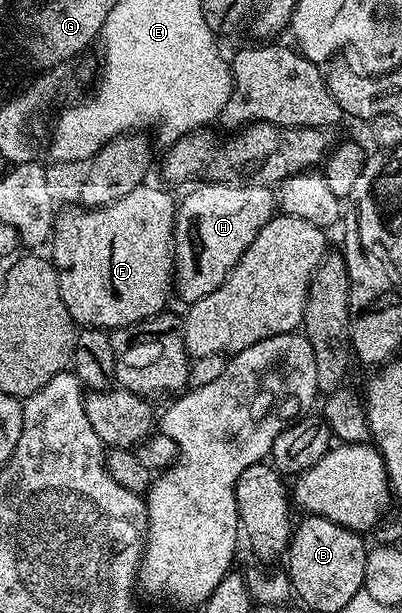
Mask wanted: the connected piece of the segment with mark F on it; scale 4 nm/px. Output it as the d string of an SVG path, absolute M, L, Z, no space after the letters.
M145 182L133 190L133 194L125 194L125 198L106 204L103 208L74 206L64 212L62 209L56 215L53 235L49 241L49 259L59 275L65 310L69 310L76 325L104 330L128 328L130 324L158 316L168 307L167 299L172 299L175 279L173 245L177 200L166 192L166 187L163 188L154 188L151 182Z

